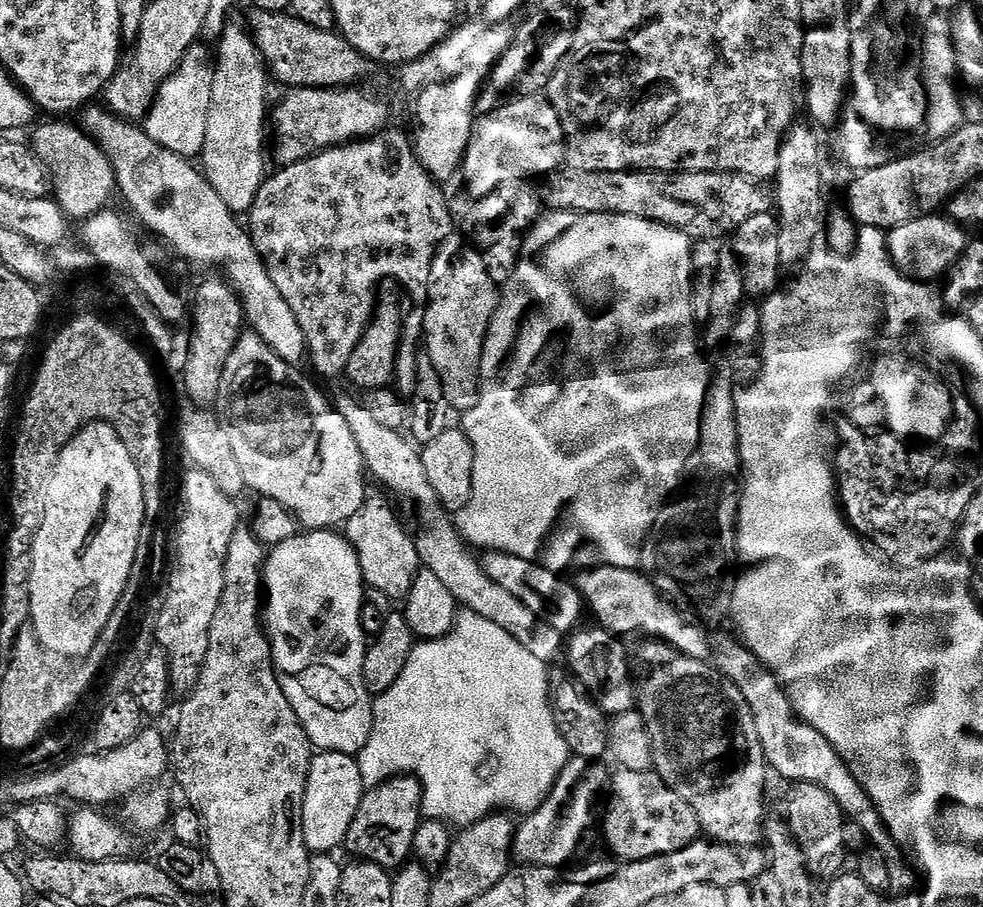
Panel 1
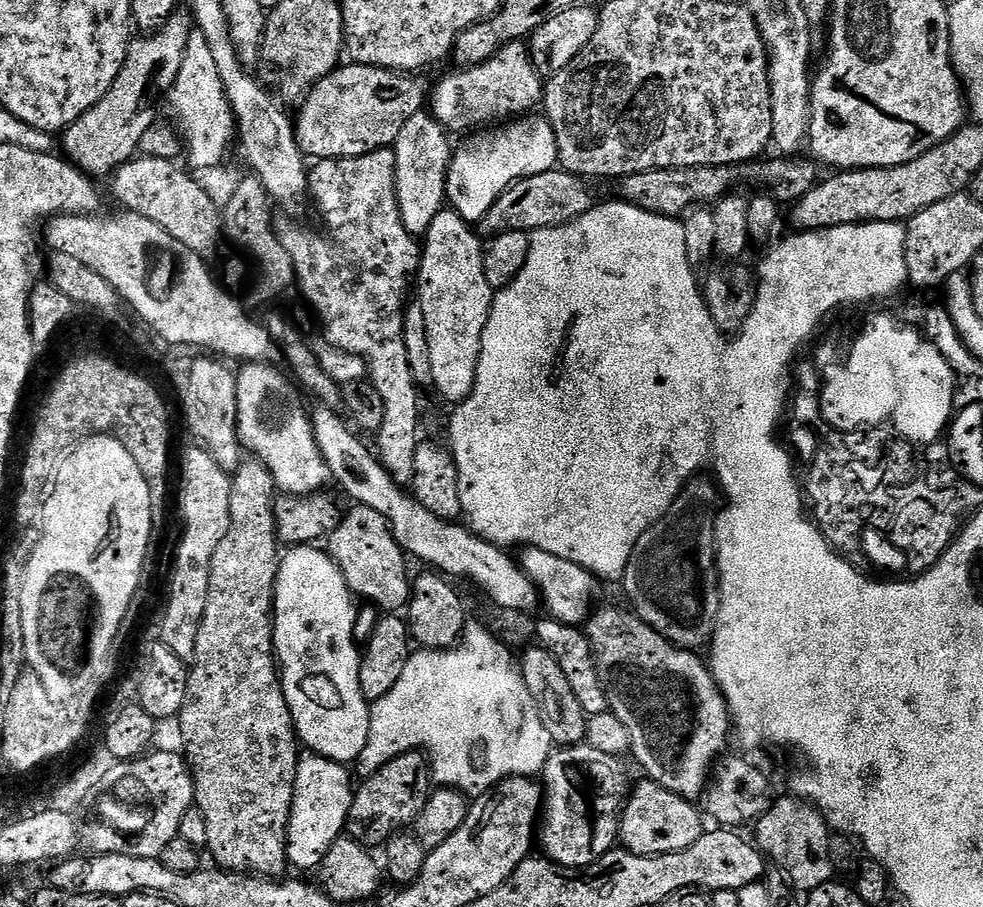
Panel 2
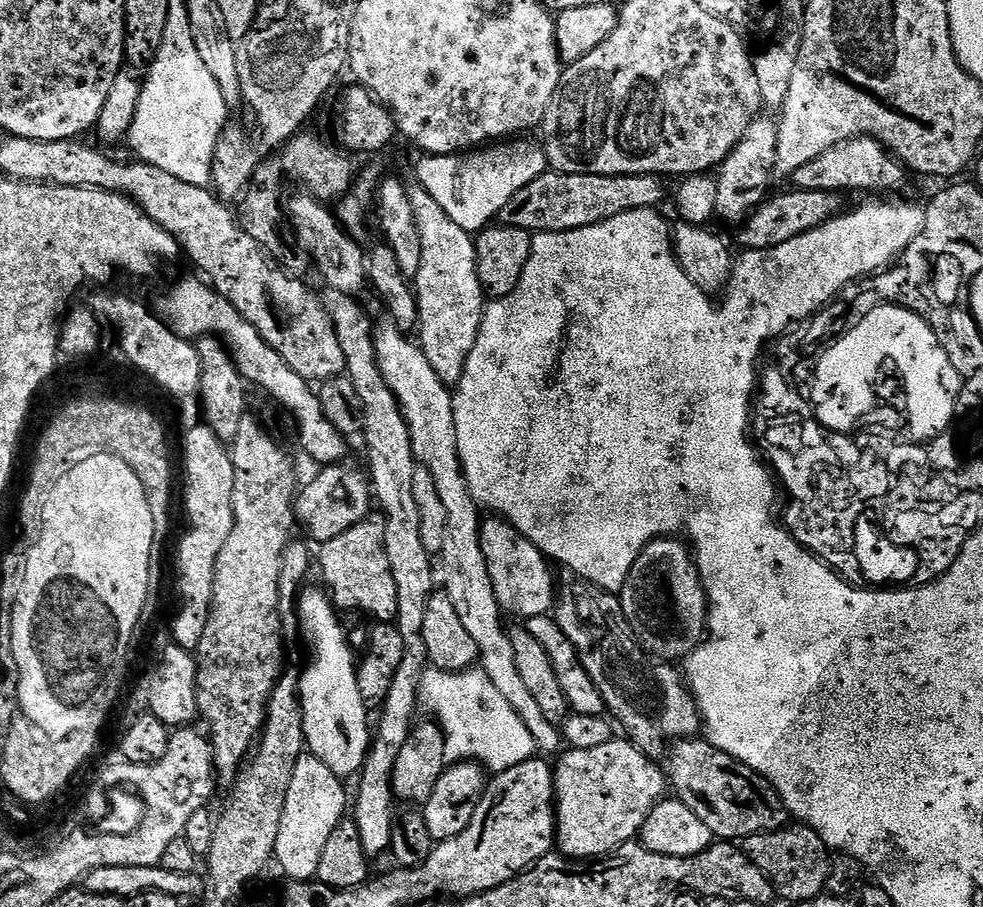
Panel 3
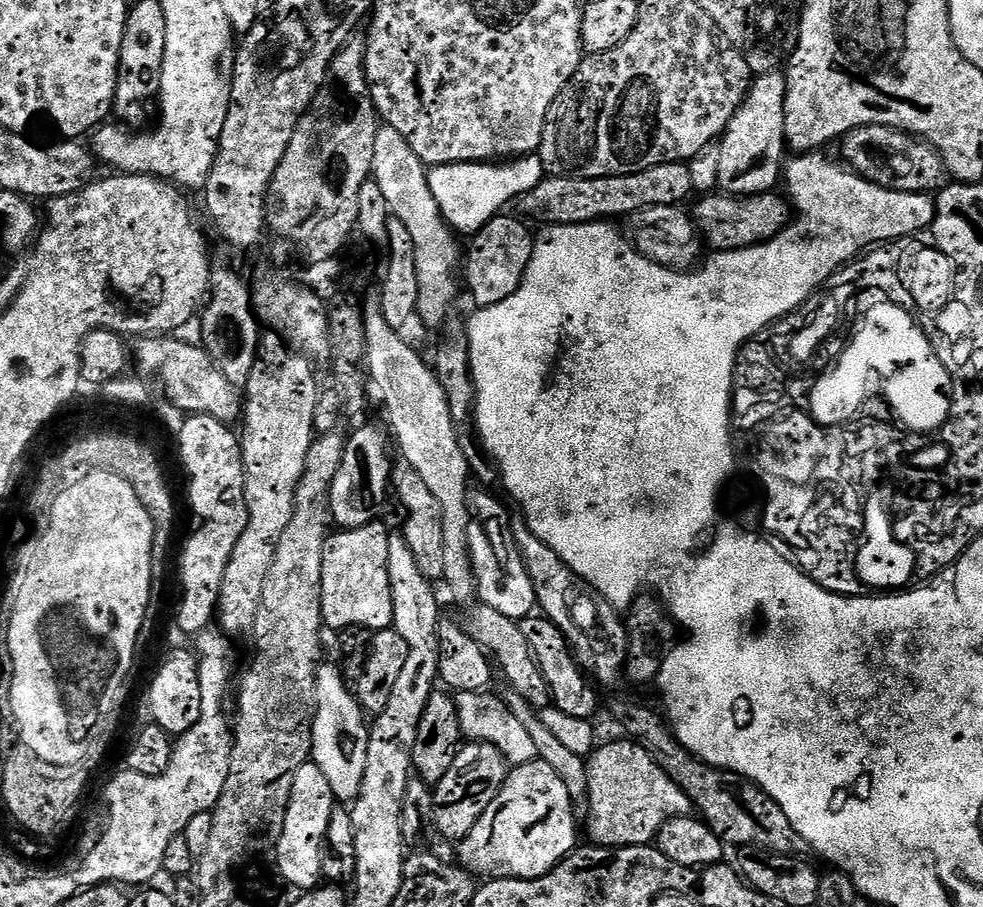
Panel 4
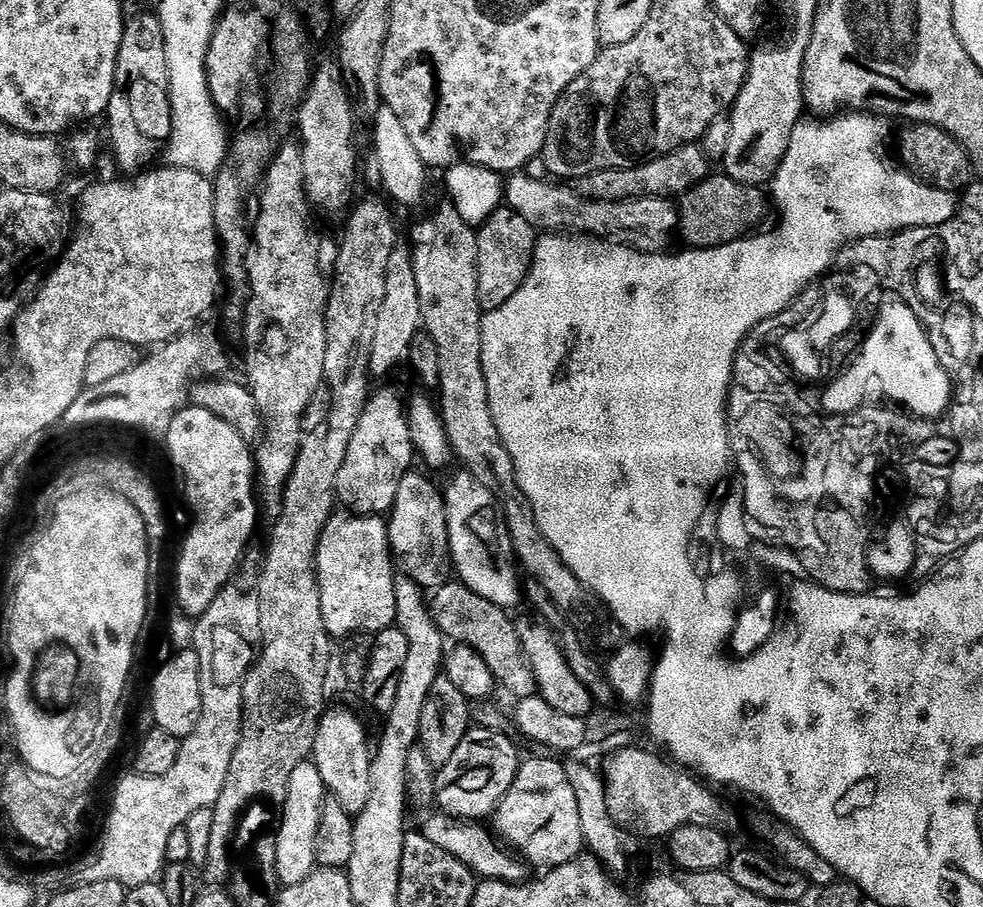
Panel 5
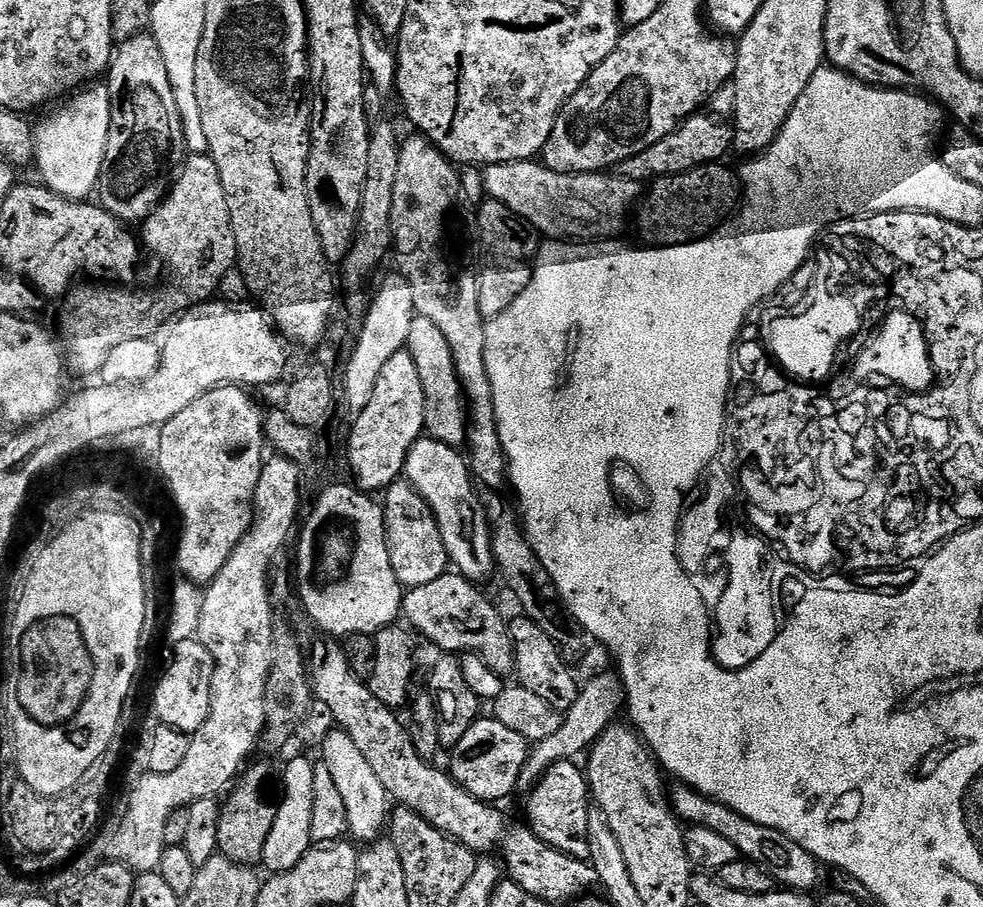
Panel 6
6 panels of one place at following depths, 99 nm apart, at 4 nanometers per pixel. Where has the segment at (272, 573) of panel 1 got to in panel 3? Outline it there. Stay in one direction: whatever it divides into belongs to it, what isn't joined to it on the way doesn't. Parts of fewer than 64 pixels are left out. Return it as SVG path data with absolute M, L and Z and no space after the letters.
M305 587L298 597L298 628L304 631L312 655L304 672L299 673L304 738L307 751L326 762L336 776L355 777L368 756L370 709L362 702L362 694L358 694L358 660L355 655L352 657L348 636L340 625L341 613L332 603L331 595L320 588Z

